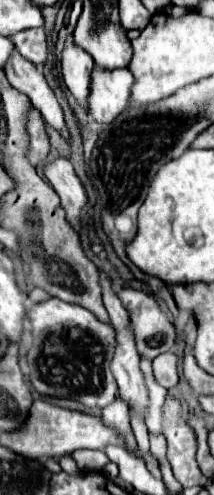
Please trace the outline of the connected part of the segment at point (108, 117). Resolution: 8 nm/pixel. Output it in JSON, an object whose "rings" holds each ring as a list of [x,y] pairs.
{"rings":[[[128,69],[92,71],[92,93],[88,99],[90,115],[98,123],[112,123],[120,111],[130,103],[130,89],[134,85],[134,75]]]}

